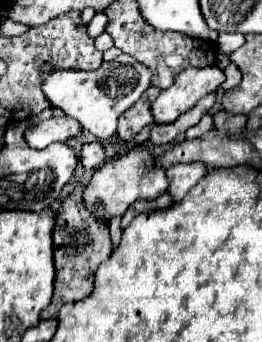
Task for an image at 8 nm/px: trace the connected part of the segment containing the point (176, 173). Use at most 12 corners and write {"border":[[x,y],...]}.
{"border":[[201,162],[167,168],[175,202],[207,174]]}

